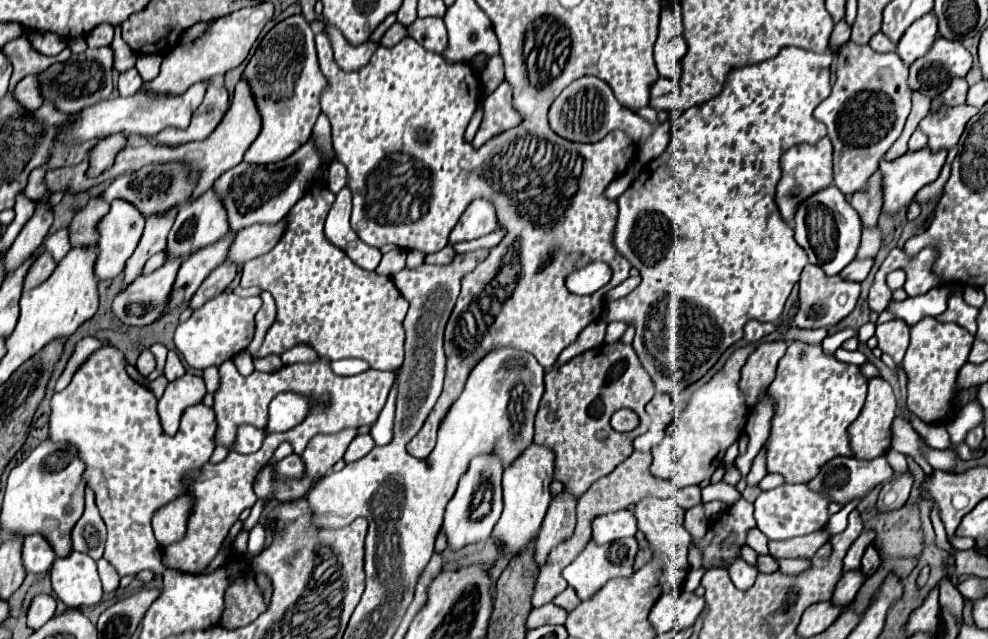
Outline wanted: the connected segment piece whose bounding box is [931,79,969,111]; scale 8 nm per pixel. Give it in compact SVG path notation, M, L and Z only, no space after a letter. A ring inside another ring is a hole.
M953 79L953 83L935 99L931 99L931 111L937 111L937 107L943 105L963 105L965 103L965 95L967 95L967 81L965 79Z

